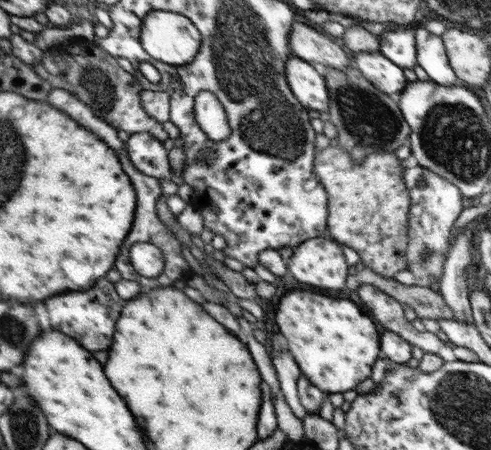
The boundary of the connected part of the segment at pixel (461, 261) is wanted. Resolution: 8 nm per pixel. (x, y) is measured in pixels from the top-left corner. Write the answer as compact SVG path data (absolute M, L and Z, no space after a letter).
M459 228L455 239L448 247L444 258L443 276L438 281L438 293L453 313L456 321L473 323L470 304L468 301L467 285L465 285L465 268L471 264L469 253L471 244L465 234L465 228Z

